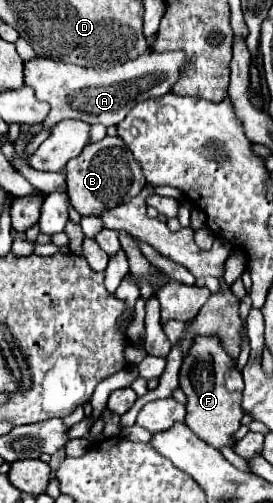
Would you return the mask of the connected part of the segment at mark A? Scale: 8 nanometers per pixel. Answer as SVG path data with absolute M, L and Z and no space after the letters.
M180 51L152 53L116 65L112 69L84 69L52 59L34 57L24 61L24 81L36 93L36 99L50 103L50 113L44 121L44 129L52 129L62 119L80 119L86 123L102 123L104 127L120 123L128 111L146 99L160 97L172 91L172 85L180 79L188 59Z

